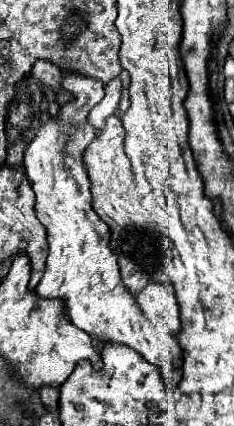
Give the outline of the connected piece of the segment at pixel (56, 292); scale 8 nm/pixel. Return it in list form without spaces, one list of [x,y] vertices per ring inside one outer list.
[[[64,73],[62,87],[72,93],[74,99],[60,107],[60,117],[56,121],[50,119],[40,127],[38,135],[24,151],[24,169],[32,183],[32,191],[36,193],[36,215],[46,227],[50,245],[46,271],[36,293],[42,299],[64,301],[66,317],[100,343],[126,345],[146,361],[152,361],[152,365],[160,369],[166,389],[172,391],[178,385],[178,379],[172,379],[172,375],[182,371],[182,349],[172,335],[156,335],[158,323],[168,329],[166,321],[148,321],[142,315],[136,297],[122,283],[116,255],[110,249],[110,231],[92,211],[90,181],[86,177],[82,153],[94,139],[96,129],[88,125],[86,117],[104,97],[104,83],[76,73]]]

